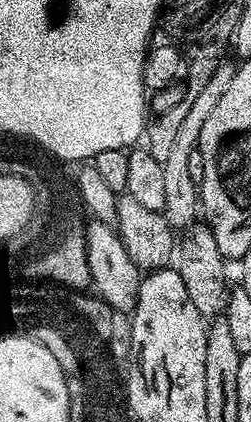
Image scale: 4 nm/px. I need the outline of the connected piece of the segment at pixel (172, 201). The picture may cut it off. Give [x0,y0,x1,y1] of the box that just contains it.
[163,61,234,229]

